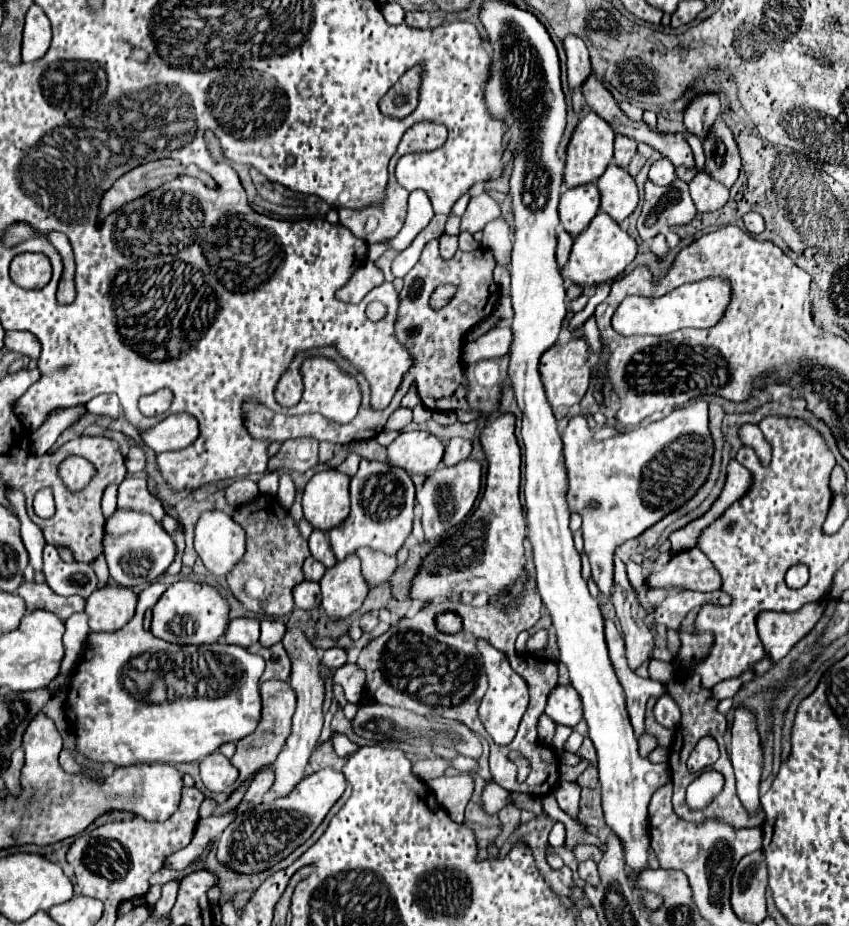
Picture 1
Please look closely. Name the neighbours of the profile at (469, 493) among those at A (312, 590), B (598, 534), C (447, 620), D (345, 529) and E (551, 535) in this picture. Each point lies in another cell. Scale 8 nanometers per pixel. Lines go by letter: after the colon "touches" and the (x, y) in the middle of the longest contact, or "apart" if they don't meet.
A: apart
B: apart
C: apart
D: touches (415, 498)
E: apart

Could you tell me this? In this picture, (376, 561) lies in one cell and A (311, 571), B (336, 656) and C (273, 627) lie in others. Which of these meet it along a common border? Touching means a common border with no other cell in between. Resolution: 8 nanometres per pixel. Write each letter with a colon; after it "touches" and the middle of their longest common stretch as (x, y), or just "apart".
A: apart
B: apart
C: apart

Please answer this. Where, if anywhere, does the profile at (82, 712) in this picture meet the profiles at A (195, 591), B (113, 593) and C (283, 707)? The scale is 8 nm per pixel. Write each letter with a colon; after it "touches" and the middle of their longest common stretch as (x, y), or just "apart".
A: touches (159, 638)
B: touches (124, 624)
C: touches (260, 714)

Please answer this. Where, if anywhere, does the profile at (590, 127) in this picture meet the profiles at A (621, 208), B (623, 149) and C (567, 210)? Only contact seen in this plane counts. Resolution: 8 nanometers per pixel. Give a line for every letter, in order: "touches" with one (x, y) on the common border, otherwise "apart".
A: touches (604, 171)
B: touches (613, 148)
C: touches (581, 185)

